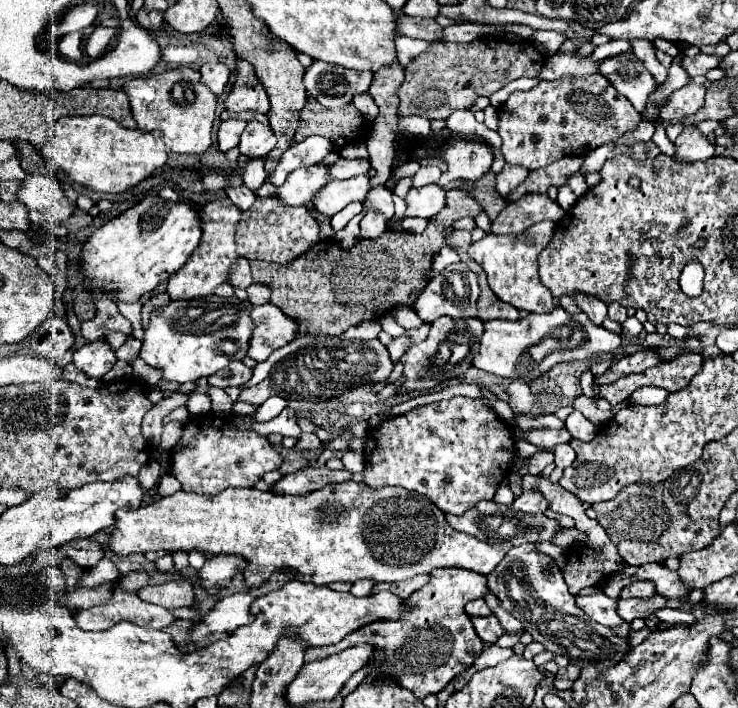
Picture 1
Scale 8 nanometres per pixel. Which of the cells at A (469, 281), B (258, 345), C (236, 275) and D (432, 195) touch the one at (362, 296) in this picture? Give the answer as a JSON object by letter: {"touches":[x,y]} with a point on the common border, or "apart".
{"A":{"touches":[425,286]},"B":{"touches":[287,315]},"C":{"touches":[250,271]},"D":{"touches":[442,209]}}

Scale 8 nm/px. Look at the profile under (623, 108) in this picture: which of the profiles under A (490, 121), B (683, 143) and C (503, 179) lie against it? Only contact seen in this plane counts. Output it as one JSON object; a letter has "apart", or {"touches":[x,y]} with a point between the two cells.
{"A":{"touches":[498,119]},"B":"apart","C":{"touches":[519,165]}}

